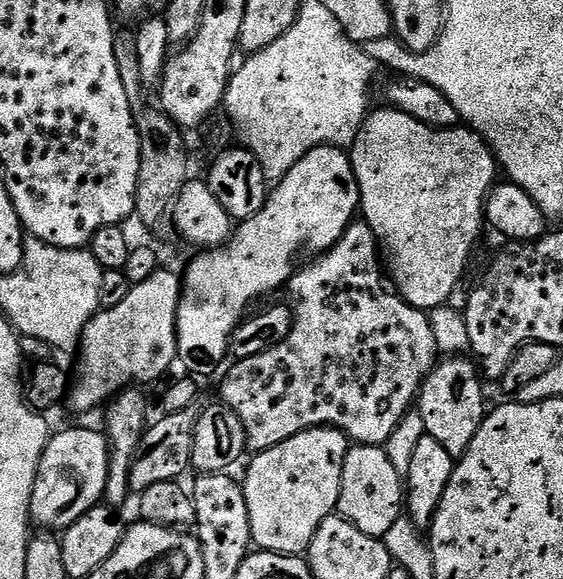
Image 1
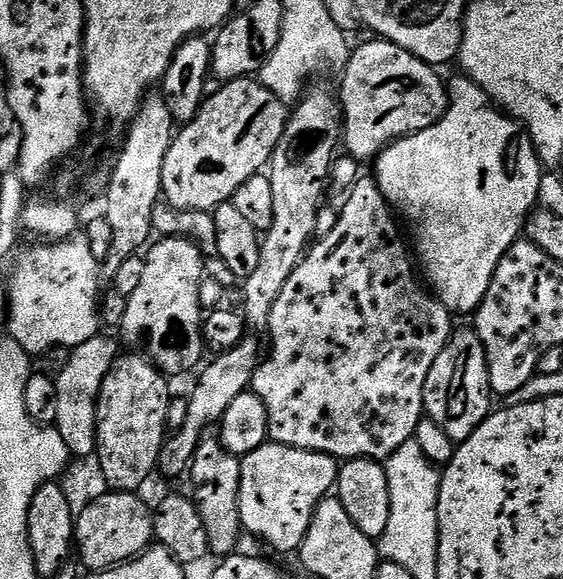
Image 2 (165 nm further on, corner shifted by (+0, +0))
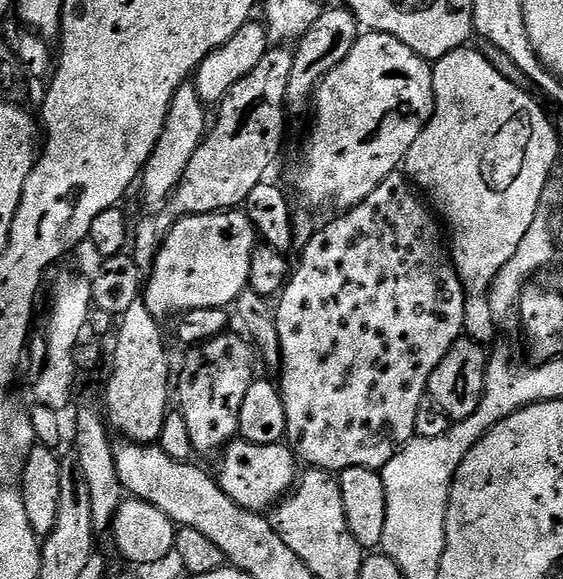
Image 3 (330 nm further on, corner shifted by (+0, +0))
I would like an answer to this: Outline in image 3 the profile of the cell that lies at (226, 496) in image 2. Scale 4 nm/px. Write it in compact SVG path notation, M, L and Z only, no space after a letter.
M221 334L212 340L205 340L191 350L184 360L184 369L180 372L180 385L175 385L174 392L180 395L178 411L186 418L186 427L190 430L190 442L193 453L208 456L211 452L219 453L227 448L230 441L237 439L240 430L240 411L242 398L250 390L254 373L252 373L252 348L240 336Z

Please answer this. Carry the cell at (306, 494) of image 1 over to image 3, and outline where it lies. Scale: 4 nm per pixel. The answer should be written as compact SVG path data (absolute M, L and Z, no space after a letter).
M242 439L229 442L220 460L218 483L222 491L238 506L251 512L267 513L277 502L293 491L298 479L298 461L287 443L255 444Z

